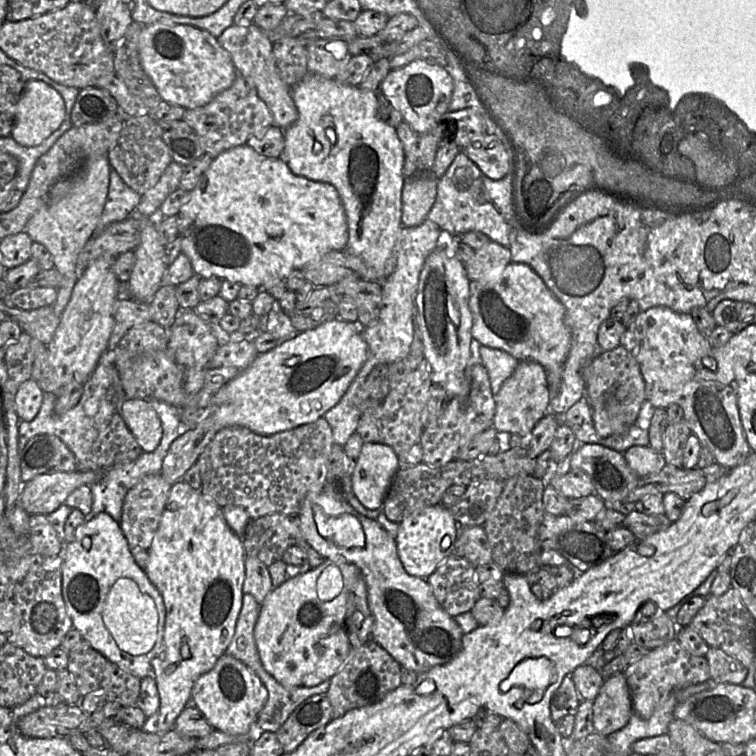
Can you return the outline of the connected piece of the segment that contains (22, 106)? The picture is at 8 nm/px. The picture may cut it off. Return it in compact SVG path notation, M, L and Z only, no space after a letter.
M29 80L17 106L11 136L22 146L38 146L61 126L65 115L59 92L43 81Z

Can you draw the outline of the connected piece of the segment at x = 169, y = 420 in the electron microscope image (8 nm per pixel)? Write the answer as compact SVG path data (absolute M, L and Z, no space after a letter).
M158 399L147 400L158 414L163 430L160 444L155 449L156 454L165 456L172 442L183 433L181 411L179 408Z

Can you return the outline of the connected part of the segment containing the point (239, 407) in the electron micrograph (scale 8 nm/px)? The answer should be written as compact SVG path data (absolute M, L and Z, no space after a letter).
M336 318L301 332L274 349L258 354L252 364L223 385L209 404L199 411L200 420L211 420L216 431L227 427L245 427L261 436L272 436L322 418L336 406L368 357L368 346L360 327Z

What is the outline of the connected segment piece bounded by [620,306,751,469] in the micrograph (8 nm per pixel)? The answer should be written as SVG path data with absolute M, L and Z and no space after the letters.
M665 306L641 311L626 327L620 345L639 364L645 381L645 400L654 408L666 409L670 404L679 405L691 433L711 452L716 463L731 469L751 453L734 386L718 382L715 373L702 364L703 357L712 356L713 348L708 338L700 333L690 314L679 313Z

